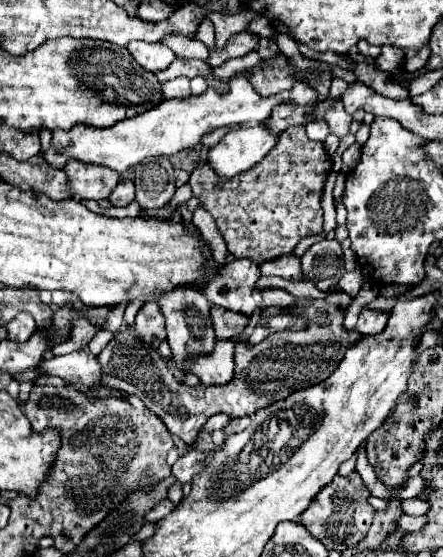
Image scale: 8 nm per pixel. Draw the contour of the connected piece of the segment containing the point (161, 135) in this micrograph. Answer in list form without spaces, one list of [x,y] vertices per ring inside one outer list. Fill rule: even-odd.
[[[242,71],[232,75],[228,81],[228,91],[218,95],[214,89],[206,89],[202,95],[190,95],[188,99],[168,99],[160,105],[154,105],[150,111],[144,111],[136,117],[118,121],[112,127],[98,129],[88,125],[76,125],[70,131],[56,129],[52,131],[52,147],[44,151],[46,163],[52,167],[64,167],[68,159],[78,159],[84,163],[96,163],[106,165],[118,173],[124,173],[128,167],[142,163],[148,157],[170,157],[180,151],[192,149],[198,143],[202,143],[202,137],[218,127],[234,127],[234,125],[258,125],[264,123],[272,109],[278,103],[294,103],[294,105],[316,105],[318,103],[318,91],[312,83],[306,81],[294,81],[292,89],[282,91],[278,95],[262,97],[258,91],[254,91],[254,85],[250,83],[250,71]]]

